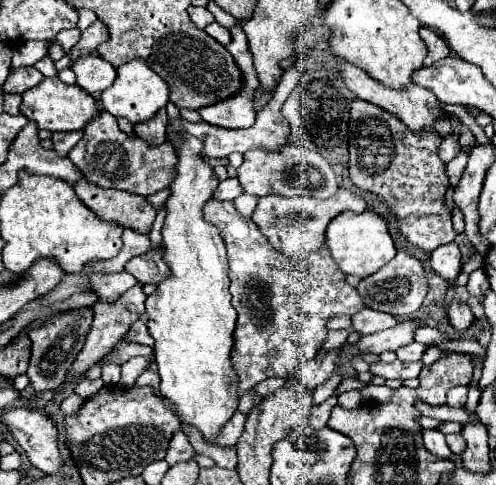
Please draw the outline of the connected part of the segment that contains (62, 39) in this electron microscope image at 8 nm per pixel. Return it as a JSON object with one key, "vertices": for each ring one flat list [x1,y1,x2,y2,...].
{"vertices":[[72,28,72,30,64,30,64,32,60,32,56,40,64,46,64,50,70,50,70,48,74,46,74,42,78,40,78,36,80,36,80,30,78,30,78,28]]}

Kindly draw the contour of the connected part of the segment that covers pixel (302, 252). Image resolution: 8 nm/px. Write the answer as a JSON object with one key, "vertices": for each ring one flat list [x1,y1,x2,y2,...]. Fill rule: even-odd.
{"vertices":[[338,188,338,192,326,200,316,200,316,198,308,198,308,196,296,196,296,198,264,196,258,200,258,206,254,210,254,222,268,236,272,246,276,246,286,256,302,260,324,244,324,232,326,232,328,222,344,210,364,212,366,200,360,198,358,194,350,192,348,188]]}

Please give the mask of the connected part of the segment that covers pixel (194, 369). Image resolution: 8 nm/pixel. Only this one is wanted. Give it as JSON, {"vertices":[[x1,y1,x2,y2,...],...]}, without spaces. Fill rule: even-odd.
{"vertices":[[188,136,178,154,178,174,176,180,170,184,170,198,166,200,166,222,162,228,164,238,164,258,172,270,172,276,160,282,156,294,146,298,146,316,148,316,148,330,156,340,156,364,160,374,160,392,164,398,170,400,178,420,182,424,194,426,206,444,214,444,224,424,236,414,240,394,236,390,236,368,232,364,234,352,234,330,236,330,236,310,230,304,230,278,228,278,228,260,226,248,220,238,216,226,204,220,202,206,206,200,212,198,212,192,218,186,218,180,212,168,200,158,202,142]]}

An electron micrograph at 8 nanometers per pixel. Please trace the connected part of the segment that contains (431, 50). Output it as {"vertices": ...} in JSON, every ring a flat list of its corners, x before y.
{"vertices":[[424,26,424,28,420,28,420,36,422,36,422,40,424,40,426,48,428,48,428,56,424,58,424,66,432,66,434,62,438,62,438,60,442,60,442,58,446,58,450,54,448,44,434,30]]}

